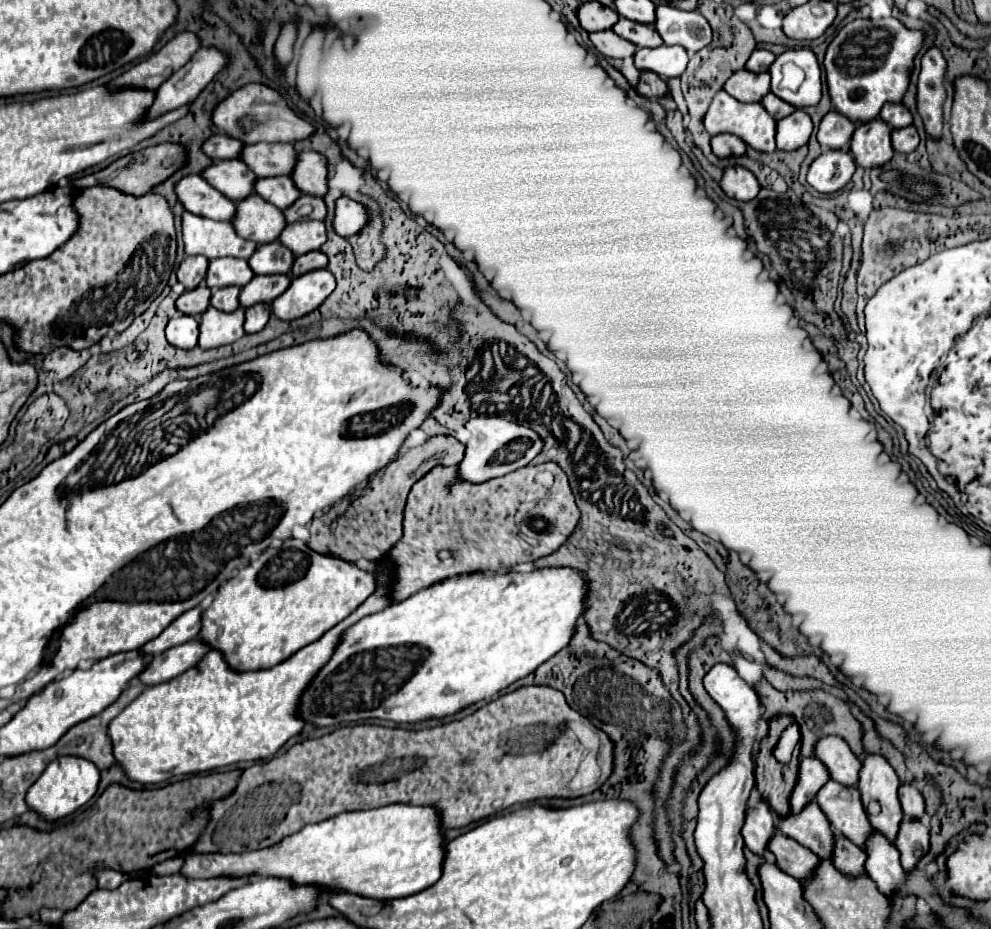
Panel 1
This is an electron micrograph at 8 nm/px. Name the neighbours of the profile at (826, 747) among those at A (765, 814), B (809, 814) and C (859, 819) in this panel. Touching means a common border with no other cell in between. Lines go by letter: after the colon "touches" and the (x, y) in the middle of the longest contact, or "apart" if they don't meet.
A: apart
B: apart
C: touches (842, 784)

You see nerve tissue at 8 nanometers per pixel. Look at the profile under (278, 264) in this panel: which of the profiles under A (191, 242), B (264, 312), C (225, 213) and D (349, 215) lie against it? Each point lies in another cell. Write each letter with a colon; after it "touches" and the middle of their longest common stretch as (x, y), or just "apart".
A: touches (253, 253)
B: apart
C: apart
D: apart

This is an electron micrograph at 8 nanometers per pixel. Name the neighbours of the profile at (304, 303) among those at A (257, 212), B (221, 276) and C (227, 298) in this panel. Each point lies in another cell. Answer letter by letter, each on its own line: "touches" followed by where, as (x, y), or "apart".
A: apart
B: apart
C: apart

